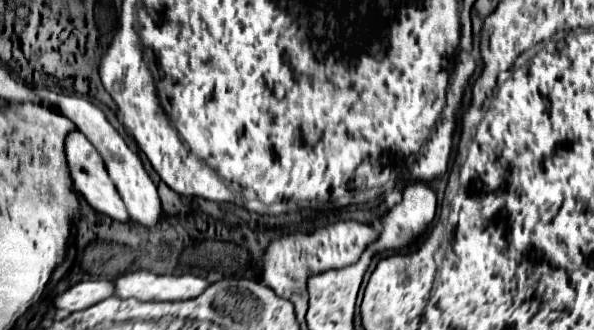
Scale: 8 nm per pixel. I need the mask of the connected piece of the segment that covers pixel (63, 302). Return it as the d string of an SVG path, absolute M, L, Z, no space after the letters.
M109 280L79 282L55 298L55 308L77 312L85 306L93 306L93 302L101 302L101 298L109 298L109 294L113 294L113 284Z

